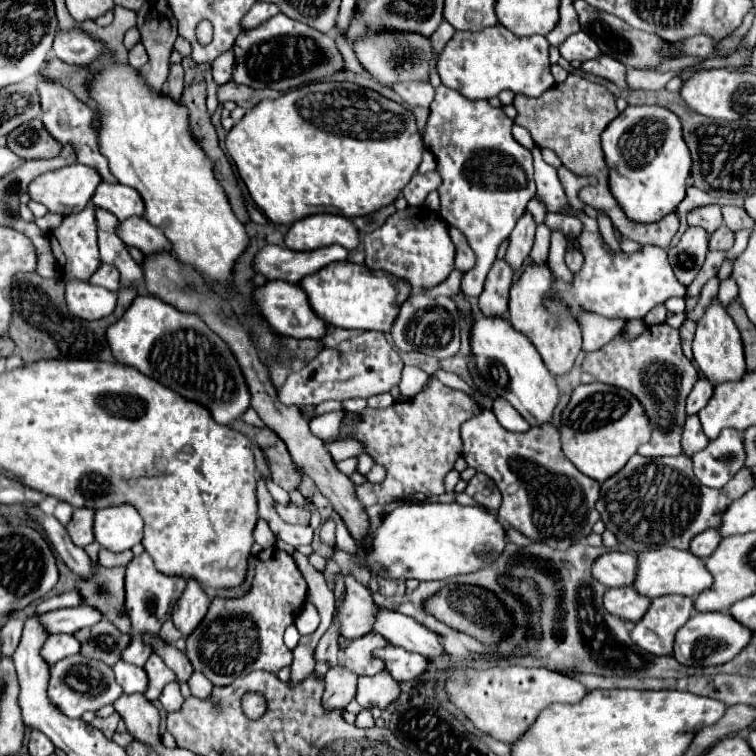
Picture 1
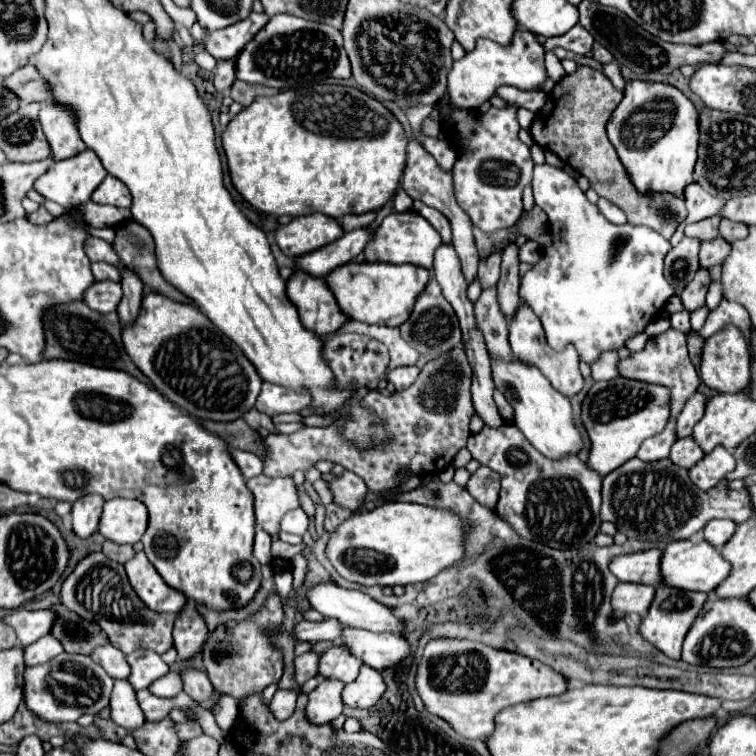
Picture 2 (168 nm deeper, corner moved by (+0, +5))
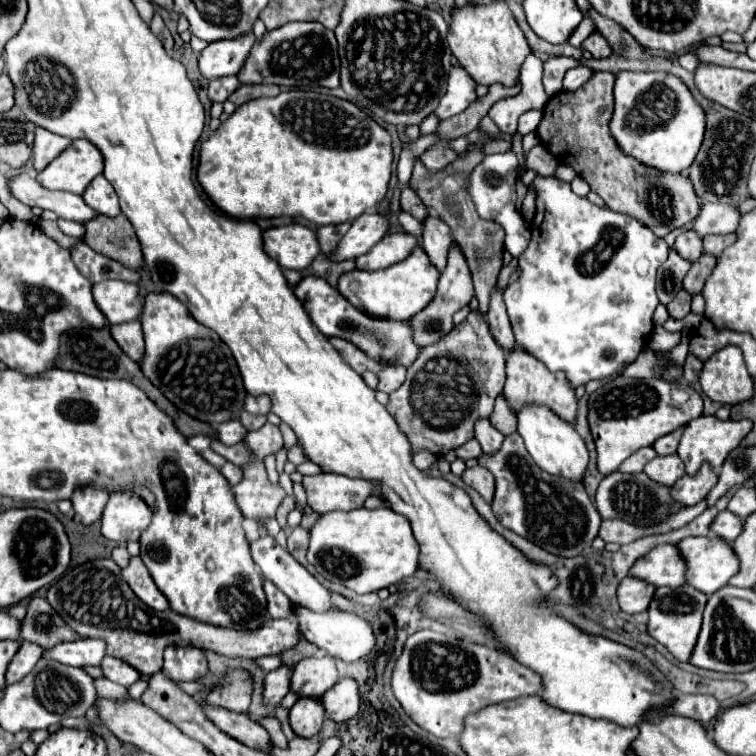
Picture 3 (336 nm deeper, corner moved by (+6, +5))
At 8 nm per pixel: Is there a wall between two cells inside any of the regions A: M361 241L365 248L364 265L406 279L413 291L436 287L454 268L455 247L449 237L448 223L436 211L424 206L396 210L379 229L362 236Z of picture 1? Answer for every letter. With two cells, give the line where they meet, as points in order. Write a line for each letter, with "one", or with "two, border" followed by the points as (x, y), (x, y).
A: one

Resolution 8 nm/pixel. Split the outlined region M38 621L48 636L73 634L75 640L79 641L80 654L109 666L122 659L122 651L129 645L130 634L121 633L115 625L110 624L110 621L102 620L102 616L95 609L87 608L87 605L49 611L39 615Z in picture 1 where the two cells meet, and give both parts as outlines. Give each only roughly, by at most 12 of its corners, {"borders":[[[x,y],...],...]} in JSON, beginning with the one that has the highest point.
{"borders":[[[87,605],[38,616],[48,636],[92,627],[102,616]],[[106,620],[72,634],[80,654],[109,666],[130,634]]]}

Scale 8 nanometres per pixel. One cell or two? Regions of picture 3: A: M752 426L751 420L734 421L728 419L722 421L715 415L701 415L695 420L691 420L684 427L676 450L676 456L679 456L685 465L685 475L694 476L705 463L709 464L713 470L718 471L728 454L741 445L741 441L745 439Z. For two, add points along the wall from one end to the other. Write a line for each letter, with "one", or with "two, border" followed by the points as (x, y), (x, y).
A: one

